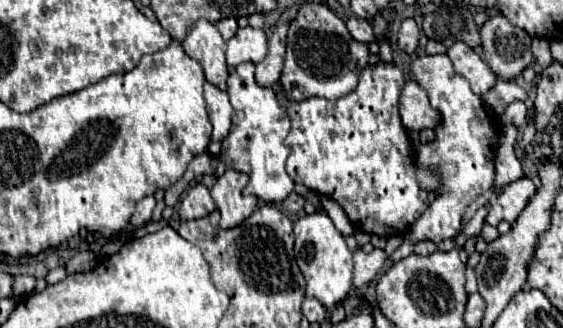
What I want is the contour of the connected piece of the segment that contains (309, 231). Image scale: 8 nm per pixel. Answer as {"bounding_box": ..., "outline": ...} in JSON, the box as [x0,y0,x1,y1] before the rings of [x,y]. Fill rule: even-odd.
{"bounding_box":[294,211,352,307],"outline":[[[322,211],[300,217],[294,223],[294,235],[294,255],[306,279],[306,297],[314,297],[326,307],[336,305],[348,295],[352,287],[352,251],[348,249],[344,237],[336,231],[330,217]]]}

